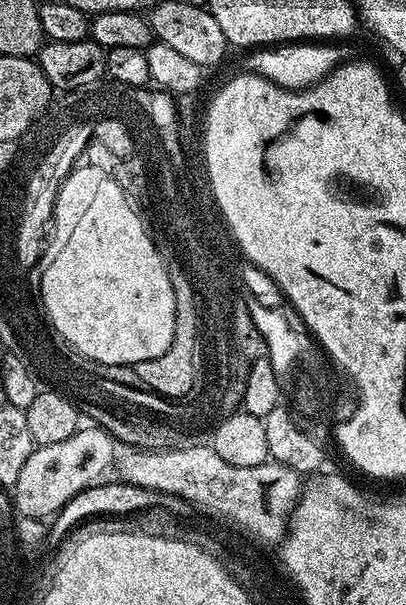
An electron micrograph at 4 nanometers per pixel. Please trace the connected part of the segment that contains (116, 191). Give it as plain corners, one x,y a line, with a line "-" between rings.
104,183
104,187
100,187
100,195
92,199
88,215
80,219
80,227
76,227
72,243
64,247
64,255
52,263
52,271
48,271
48,275
38,275
42,301
54,327
64,331
69,345
78,354
115,369
166,353
174,337
175,325
174,289
170,289
167,280
162,278
160,258
144,239
144,230
137,225
136,214
128,211
130,203
124,203
126,196
128,194
123,188

